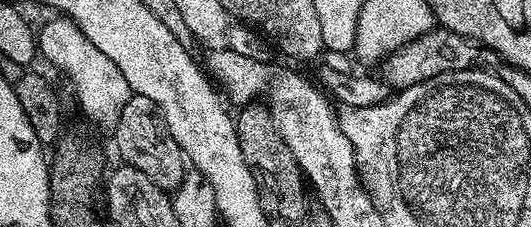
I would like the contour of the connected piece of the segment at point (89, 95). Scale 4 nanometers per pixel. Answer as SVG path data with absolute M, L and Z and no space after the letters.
M50 17L54 18L48 19L36 30L39 55L45 58L46 54L47 60L56 69L63 70L70 77L79 106L96 125L114 127L120 120L120 112L124 112L124 104L128 104L132 93L128 80L124 80L120 68L116 68L116 64L108 60L108 56L104 56L104 52L100 52L100 48L96 48L96 44L92 44L88 36L84 36L84 32L80 32L80 28L71 18Z

